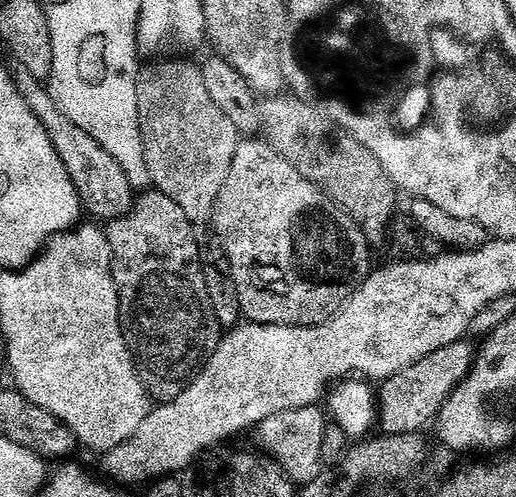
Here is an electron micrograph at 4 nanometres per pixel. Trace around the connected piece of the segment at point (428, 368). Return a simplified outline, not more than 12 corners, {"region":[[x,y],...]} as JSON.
{"region":[[463,338],[381,381],[387,436],[419,434],[472,370]]}

